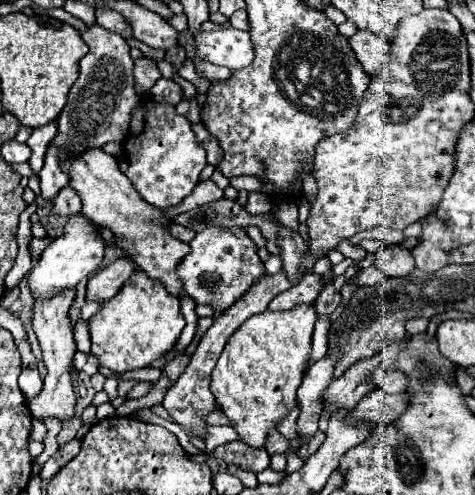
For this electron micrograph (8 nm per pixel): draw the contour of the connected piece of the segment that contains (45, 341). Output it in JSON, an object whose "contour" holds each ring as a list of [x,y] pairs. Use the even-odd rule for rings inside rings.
{"contour":[[[71,289],[69,293],[63,293],[61,297],[53,297],[53,301],[45,301],[45,305],[33,307],[33,329],[43,351],[47,377],[45,377],[45,385],[41,393],[29,401],[29,409],[31,409],[31,415],[41,421],[55,417],[57,421],[65,423],[65,421],[71,421],[75,415],[77,395],[71,387],[71,365],[73,365],[71,361],[77,351],[77,345],[73,339],[73,323],[69,319],[69,309],[73,299],[75,299],[75,291]]]}

